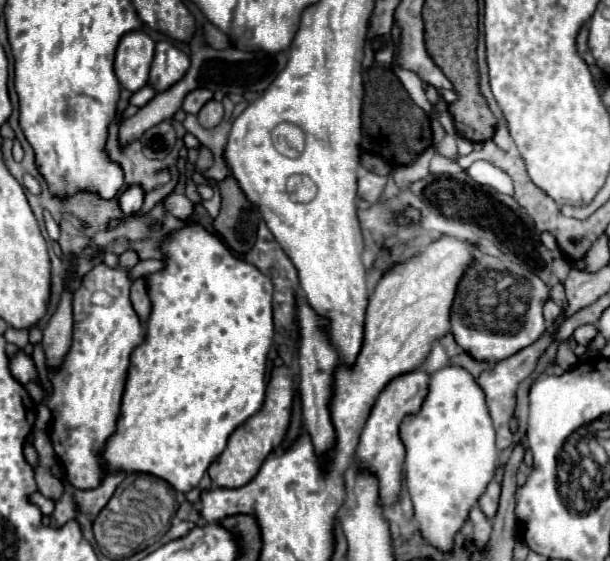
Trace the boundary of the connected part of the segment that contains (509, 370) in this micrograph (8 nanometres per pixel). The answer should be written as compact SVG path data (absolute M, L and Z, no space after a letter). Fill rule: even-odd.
M549 331L539 339L535 341L535 345L529 345L527 349L521 349L519 353L515 353L513 357L509 359L503 359L499 363L495 363L491 369L483 371L477 379L479 387L483 389L485 393L485 401L487 401L487 407L489 407L489 413L491 413L491 419L493 419L493 425L495 425L495 431L497 431L497 449L503 451L507 447L513 445L513 433L509 429L509 419L513 417L513 411L515 411L515 391L517 391L517 385L527 377L531 375L531 371L535 369L535 361L539 359L539 355L545 351L545 347L551 343L551 337L549 337Z

